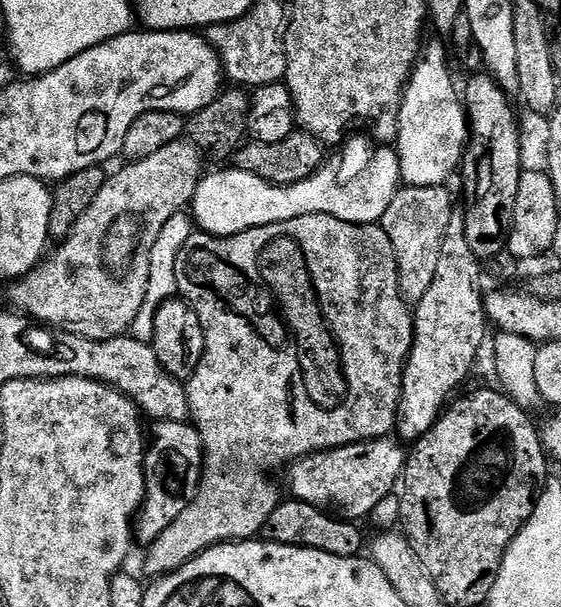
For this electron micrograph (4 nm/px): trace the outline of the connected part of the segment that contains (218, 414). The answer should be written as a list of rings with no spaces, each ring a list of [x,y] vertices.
[[[329,213],[296,217],[292,221],[280,221],[276,225],[248,229],[244,233],[236,233],[223,239],[219,235],[195,233],[180,249],[180,257],[176,261],[178,295],[194,308],[205,330],[204,357],[185,386],[193,422],[202,434],[204,474],[202,486],[198,488],[198,496],[191,501],[188,509],[184,509],[184,513],[180,513],[180,517],[176,517],[176,521],[172,521],[172,525],[164,529],[164,533],[160,533],[155,543],[149,544],[146,571],[154,575],[150,577],[171,575],[189,559],[195,559],[197,555],[218,543],[255,538],[259,534],[257,531],[261,532],[265,528],[266,522],[280,502],[278,487],[270,480],[269,471],[282,466],[285,468],[295,459],[315,455],[317,451],[331,451],[333,447],[363,443],[369,439],[384,439],[395,430],[398,422],[398,402],[402,400],[402,375],[406,372],[410,350],[414,348],[414,316],[411,304],[404,298],[402,288],[398,284],[396,249],[385,227],[377,222],[354,222],[350,219],[338,219]]]

